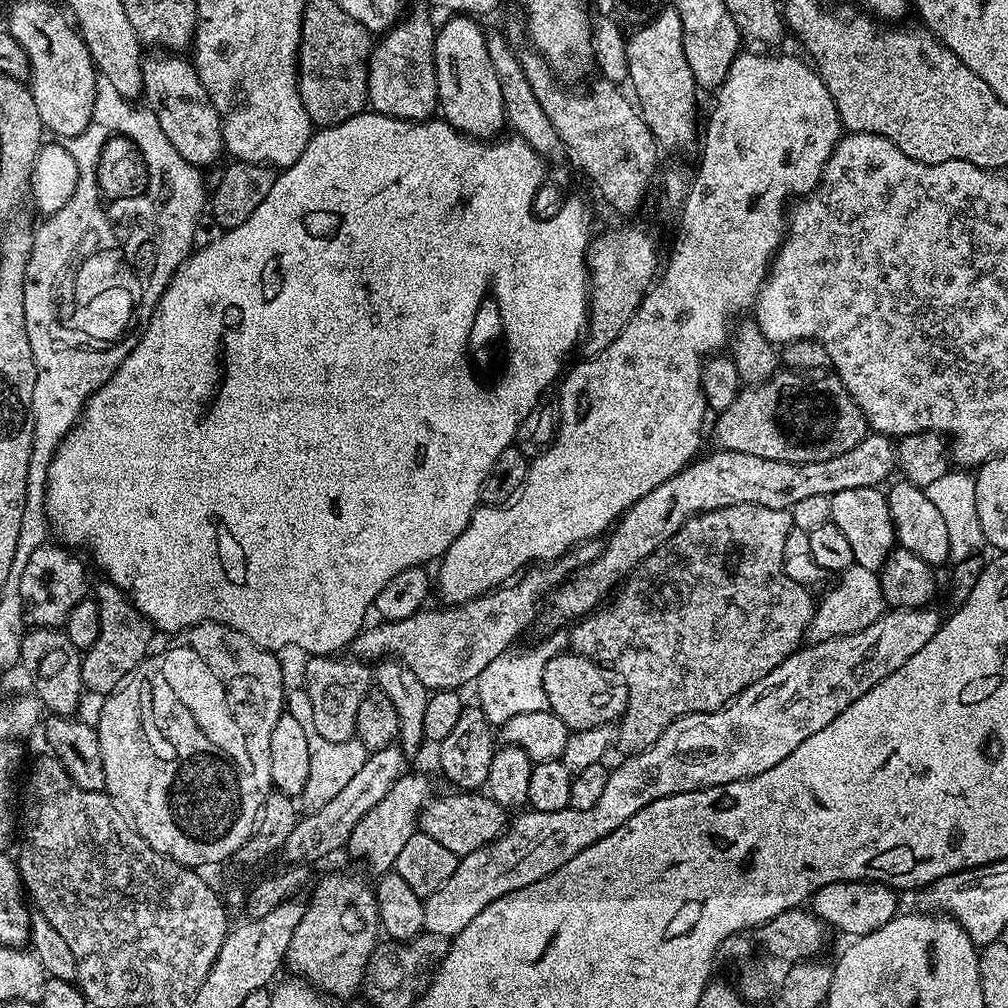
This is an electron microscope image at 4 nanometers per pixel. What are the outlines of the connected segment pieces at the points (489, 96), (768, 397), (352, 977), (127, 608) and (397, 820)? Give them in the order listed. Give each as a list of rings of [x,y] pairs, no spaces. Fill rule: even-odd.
[[[452,14],[447,17],[448,20],[443,25],[439,25],[436,33],[436,98],[438,101],[438,112],[444,121],[452,128],[456,128],[459,132],[465,133],[473,138],[496,138],[501,135],[500,131],[505,131],[506,121],[504,118],[504,99],[502,98],[502,86],[498,86],[498,74],[494,74],[494,66],[490,62],[490,54],[488,53],[488,36],[486,32],[480,29],[481,24],[477,19],[467,14]]]
[[[777,370],[772,373],[772,377],[763,380],[761,384],[749,384],[730,402],[730,406],[715,417],[716,425],[712,428],[712,436],[716,439],[715,447],[725,452],[741,452],[742,454],[758,454],[758,458],[770,458],[778,462],[794,462],[795,464],[805,464],[806,462],[826,462],[826,458],[834,458],[835,455],[845,454],[848,450],[853,450],[862,442],[864,436],[869,435],[868,419],[862,414],[858,402],[846,390],[846,386],[840,381],[839,376],[832,370]]]
[[[332,872],[317,882],[312,897],[304,904],[302,918],[298,926],[294,926],[294,938],[290,938],[286,968],[292,971],[289,973],[307,980],[312,987],[321,989],[325,997],[347,1002],[361,991],[368,959],[377,946],[381,932],[373,885],[367,884],[356,872]]]
[[[111,582],[103,583],[97,588],[95,585],[94,588],[98,614],[102,614],[102,630],[98,630],[98,642],[94,642],[94,646],[83,653],[81,682],[89,693],[92,691],[111,694],[149,655],[153,647],[151,644],[154,629],[150,621],[133,606],[132,601],[122,589]]]
[[[411,774],[399,776],[386,798],[382,798],[382,802],[378,802],[378,806],[374,806],[362,818],[362,822],[358,822],[358,826],[354,826],[346,845],[347,851],[350,850],[358,859],[365,860],[370,867],[377,868],[377,873],[387,873],[395,865],[402,846],[406,846],[406,842],[410,842],[410,838],[418,830],[420,810],[429,799],[426,777]]]

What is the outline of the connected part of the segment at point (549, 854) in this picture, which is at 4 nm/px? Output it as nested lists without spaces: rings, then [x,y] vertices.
[[[932,606],[894,608],[885,611],[872,625],[868,625],[865,629],[858,630],[856,633],[847,633],[845,636],[830,638],[826,641],[812,642],[808,644],[809,648],[804,648],[805,646],[797,647],[796,651],[788,659],[782,661],[774,670],[770,670],[770,674],[766,674],[766,678],[758,678],[746,690],[739,692],[731,704],[725,704],[724,707],[719,708],[716,712],[695,712],[689,716],[678,718],[660,735],[658,742],[654,742],[654,746],[650,746],[641,752],[625,755],[620,768],[615,769],[613,767],[609,771],[606,778],[606,786],[598,797],[598,802],[594,802],[594,806],[590,806],[590,810],[574,810],[566,807],[553,812],[524,810],[519,814],[513,815],[516,817],[513,820],[511,817],[507,821],[504,831],[496,839],[470,854],[459,857],[454,874],[450,874],[447,882],[442,886],[438,886],[438,890],[434,890],[434,894],[430,894],[424,900],[424,932],[433,932],[439,936],[447,936],[449,938],[462,934],[462,930],[466,930],[466,926],[470,926],[470,922],[474,922],[474,918],[478,918],[478,914],[482,914],[482,910],[486,910],[486,906],[490,906],[490,902],[494,902],[503,896],[508,896],[511,892],[522,890],[550,874],[554,874],[554,870],[566,866],[566,862],[570,862],[570,858],[574,858],[574,854],[582,854],[582,850],[586,850],[586,846],[594,846],[594,842],[606,838],[611,832],[618,830],[618,826],[622,826],[622,822],[626,822],[631,816],[638,814],[638,810],[642,810],[642,806],[650,806],[650,802],[658,802],[658,798],[666,798],[674,794],[686,794],[687,792],[702,790],[710,786],[722,786],[730,782],[754,778],[758,774],[763,774],[766,770],[770,770],[770,766],[778,766],[778,762],[782,762],[786,758],[786,754],[790,754],[795,748],[802,746],[802,742],[806,742],[806,738],[810,738],[810,734],[818,734],[818,730],[822,730],[822,726],[830,726],[830,722],[834,722],[834,718],[838,718],[838,714],[842,714],[842,710],[846,710],[846,706],[850,706],[850,702],[854,702],[857,698],[862,698],[862,694],[866,694],[866,690],[870,690],[870,686],[882,682],[882,678],[886,678],[886,674],[894,674],[894,670],[898,670],[898,666],[902,666],[902,662],[906,662],[906,658],[914,658],[914,654],[918,654],[918,650],[922,650],[922,646],[926,646],[926,642],[930,642],[930,638],[934,638],[934,634],[940,629],[942,623],[942,616],[939,616],[934,609],[935,607]]]

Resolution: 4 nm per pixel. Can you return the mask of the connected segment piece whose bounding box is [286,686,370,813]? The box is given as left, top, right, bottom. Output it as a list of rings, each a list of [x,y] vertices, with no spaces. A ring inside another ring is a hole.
[[[296,686],[293,692],[291,689],[287,693],[286,712],[304,727],[306,742],[310,745],[310,778],[306,778],[304,791],[298,797],[299,803],[304,803],[305,813],[322,810],[322,806],[332,801],[350,783],[350,778],[354,778],[354,774],[362,770],[362,766],[368,761],[370,750],[355,738],[346,742],[326,742],[326,738],[322,738],[322,734],[318,734],[314,727],[314,709],[310,706],[310,694],[306,694],[302,686]]]

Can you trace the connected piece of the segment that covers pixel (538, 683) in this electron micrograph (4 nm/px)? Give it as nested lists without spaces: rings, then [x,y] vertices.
[[[564,628],[552,630],[552,634],[538,646],[518,652],[516,648],[509,649],[486,666],[475,680],[472,690],[476,692],[476,704],[486,714],[489,724],[502,726],[518,713],[538,713],[549,711],[549,698],[544,692],[542,676],[550,658],[563,653],[569,646],[568,634]]]

